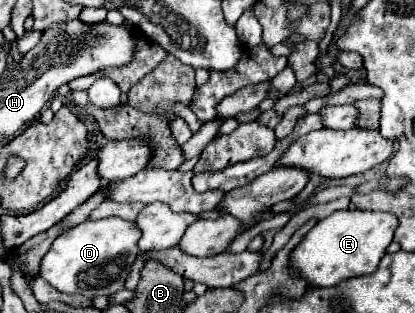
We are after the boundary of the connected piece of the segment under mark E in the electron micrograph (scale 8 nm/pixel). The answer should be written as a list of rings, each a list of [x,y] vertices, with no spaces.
[[[340,210],[322,218],[292,250],[290,268],[306,280],[308,288],[328,288],[346,278],[372,274],[394,238],[398,222],[388,212]]]

